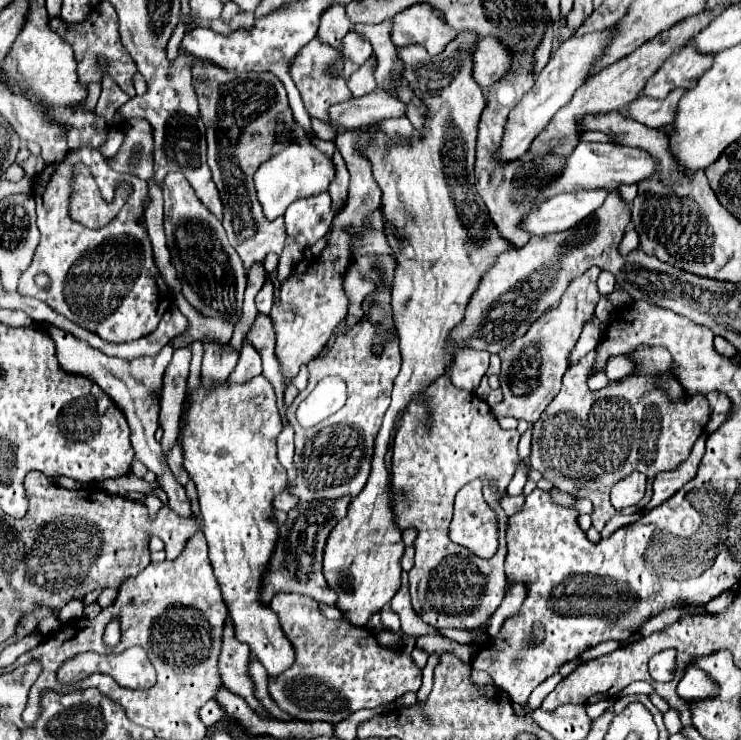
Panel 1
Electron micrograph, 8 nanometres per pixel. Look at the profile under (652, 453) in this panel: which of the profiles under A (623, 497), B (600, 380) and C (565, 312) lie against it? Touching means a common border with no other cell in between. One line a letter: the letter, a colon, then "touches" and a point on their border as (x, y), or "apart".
A: touches (619, 480)
B: touches (595, 390)
C: touches (553, 398)

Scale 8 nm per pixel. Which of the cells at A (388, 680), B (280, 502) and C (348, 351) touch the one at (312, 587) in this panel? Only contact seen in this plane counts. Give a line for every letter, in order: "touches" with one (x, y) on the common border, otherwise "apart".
A: touches (294, 592)
B: touches (292, 507)
C: touches (327, 498)

